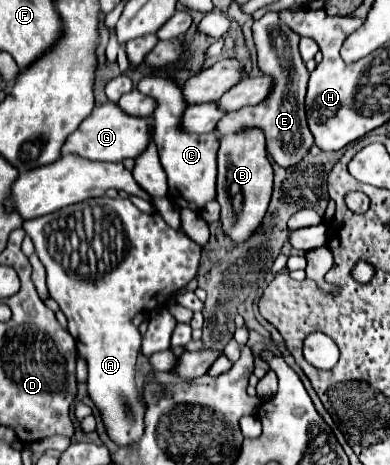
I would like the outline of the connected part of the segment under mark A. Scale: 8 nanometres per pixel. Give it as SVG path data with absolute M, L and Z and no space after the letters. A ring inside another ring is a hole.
M101 197L101 199L91 199L91 201L85 201L85 203L71 205L71 207L63 207L55 213L23 221L23 229L33 239L37 255L47 269L49 295L59 303L59 309L67 317L67 329L77 343L77 353L79 353L79 357L83 357L87 361L89 397L95 403L95 407L99 409L99 415L101 415L101 421L105 425L105 431L107 431L109 439L115 441L119 447L127 447L127 445L137 443L141 439L143 431L145 431L145 423L143 423L145 403L143 403L143 397L139 395L137 383L135 383L135 373L137 373L135 371L135 361L137 361L139 347L141 347L141 335L139 335L137 327L133 325L133 317L141 311L153 311L161 305L165 307L169 303L169 293L175 293L175 291L187 287L187 283L195 277L195 273L199 269L201 247L197 243L193 243L189 237L185 237L183 233L171 229L157 213L153 213L153 215L143 213L129 199L119 199L119 197L117 199ZM89 205L91 207L93 205L103 207L105 221L107 219L109 221L119 221L119 229L121 229L121 235L117 235L119 239L109 239L109 243L115 243L113 249L121 251L121 261L117 263L119 273L109 271L109 273L105 273L103 277L97 277L97 279L81 277L81 275L69 271L69 259L71 259L71 253L73 253L71 239L69 239L71 225L77 225L77 219L85 215Z

